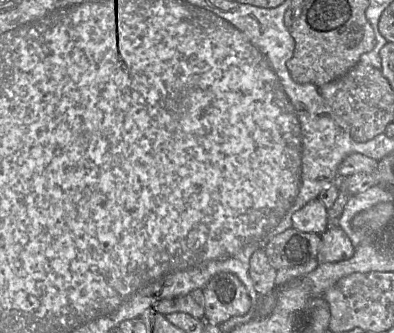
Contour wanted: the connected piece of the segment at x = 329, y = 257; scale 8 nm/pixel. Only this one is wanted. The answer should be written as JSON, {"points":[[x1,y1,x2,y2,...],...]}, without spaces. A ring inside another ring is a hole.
{"points":[[338,225,329,226,320,236,321,245,316,257,319,264,340,262,353,256,355,248]]}

